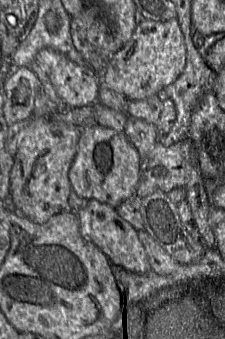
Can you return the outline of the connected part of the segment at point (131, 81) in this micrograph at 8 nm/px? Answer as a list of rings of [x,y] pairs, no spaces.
[[[177,17],[167,21],[140,20],[131,39],[114,54],[103,72],[97,73],[97,75],[100,87],[107,87],[120,93],[129,101],[141,100],[155,94],[162,94],[163,89],[182,74],[185,64],[185,40]]]

